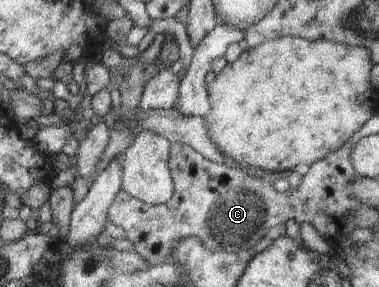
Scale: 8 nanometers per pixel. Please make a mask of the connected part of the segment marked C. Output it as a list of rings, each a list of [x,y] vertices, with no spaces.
[[[174,143],[169,158],[174,192],[169,201],[152,206],[135,199],[121,189],[108,205],[106,221],[120,228],[120,231],[127,235],[127,239],[135,245],[134,251],[139,252],[139,255],[142,255],[151,266],[169,264],[170,259],[167,256],[170,255],[176,244],[185,238],[197,238],[207,250],[211,251],[219,249],[232,251],[234,248],[243,249],[243,247],[247,249],[255,246],[263,237],[274,235],[277,226],[285,223],[288,219],[295,219],[299,223],[304,221],[311,223],[315,227],[315,231],[323,237],[325,243],[337,256],[349,249],[355,252],[360,243],[352,241],[349,237],[357,228],[354,224],[356,223],[354,210],[363,203],[353,194],[350,194],[348,186],[356,180],[361,180],[363,176],[354,170],[350,158],[354,147],[353,143],[343,143],[337,151],[328,153],[326,158],[316,161],[309,168],[303,169],[305,175],[302,178],[301,187],[286,192],[278,192],[261,177],[248,174],[241,168],[209,161],[189,145]]]

